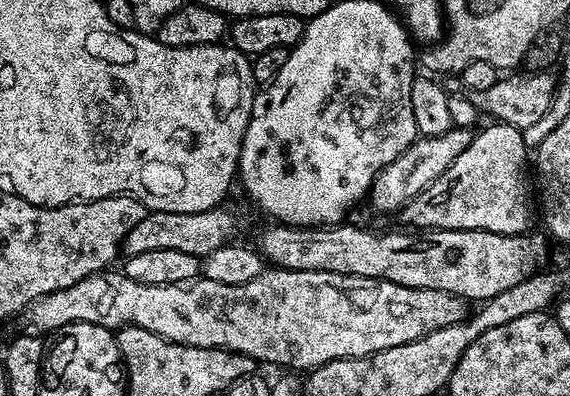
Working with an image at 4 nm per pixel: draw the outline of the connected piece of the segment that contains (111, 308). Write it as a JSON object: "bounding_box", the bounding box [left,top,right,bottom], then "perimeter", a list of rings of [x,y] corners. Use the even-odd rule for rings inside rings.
{"bounding_box":[28,267,468,368],"perimeter":[[[271,267],[264,270],[252,282],[244,282],[240,286],[224,286],[224,282],[212,282],[205,278],[195,278],[187,280],[184,284],[161,284],[160,286],[148,286],[140,282],[132,282],[121,270],[107,270],[97,272],[74,286],[68,286],[67,289],[56,290],[54,293],[48,293],[47,296],[40,297],[28,308],[30,320],[35,324],[37,331],[42,334],[49,334],[60,326],[68,326],[76,321],[92,322],[96,326],[104,326],[111,330],[117,330],[127,324],[135,324],[137,328],[152,330],[165,340],[171,340],[177,344],[187,344],[197,348],[224,348],[227,352],[239,352],[245,356],[251,356],[256,362],[267,360],[270,364],[279,364],[282,368],[319,368],[333,360],[344,360],[347,356],[372,356],[380,350],[388,350],[392,346],[404,346],[404,342],[412,342],[416,338],[424,338],[424,334],[432,334],[432,330],[440,330],[444,326],[452,326],[456,322],[465,320],[468,315],[467,301],[461,300],[458,296],[448,294],[444,290],[424,290],[423,288],[409,288],[408,286],[396,286],[396,282],[387,280],[377,280],[376,278],[364,278],[363,276],[345,276],[344,274],[332,274],[331,272],[297,272],[287,268]]]}

